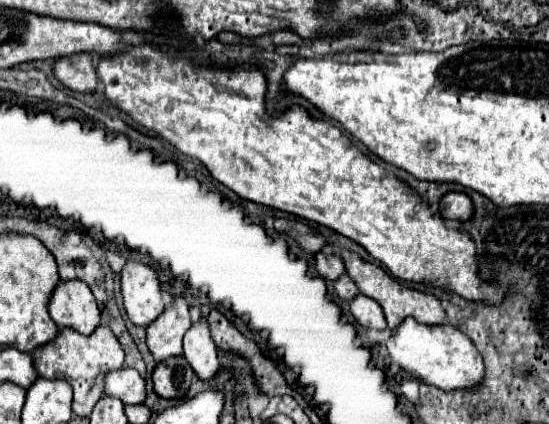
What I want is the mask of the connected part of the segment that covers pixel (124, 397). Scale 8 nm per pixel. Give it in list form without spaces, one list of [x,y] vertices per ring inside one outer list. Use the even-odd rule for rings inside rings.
[[[124,367],[108,373],[108,379],[104,379],[104,393],[126,405],[142,405],[146,399],[146,383],[136,369]]]

